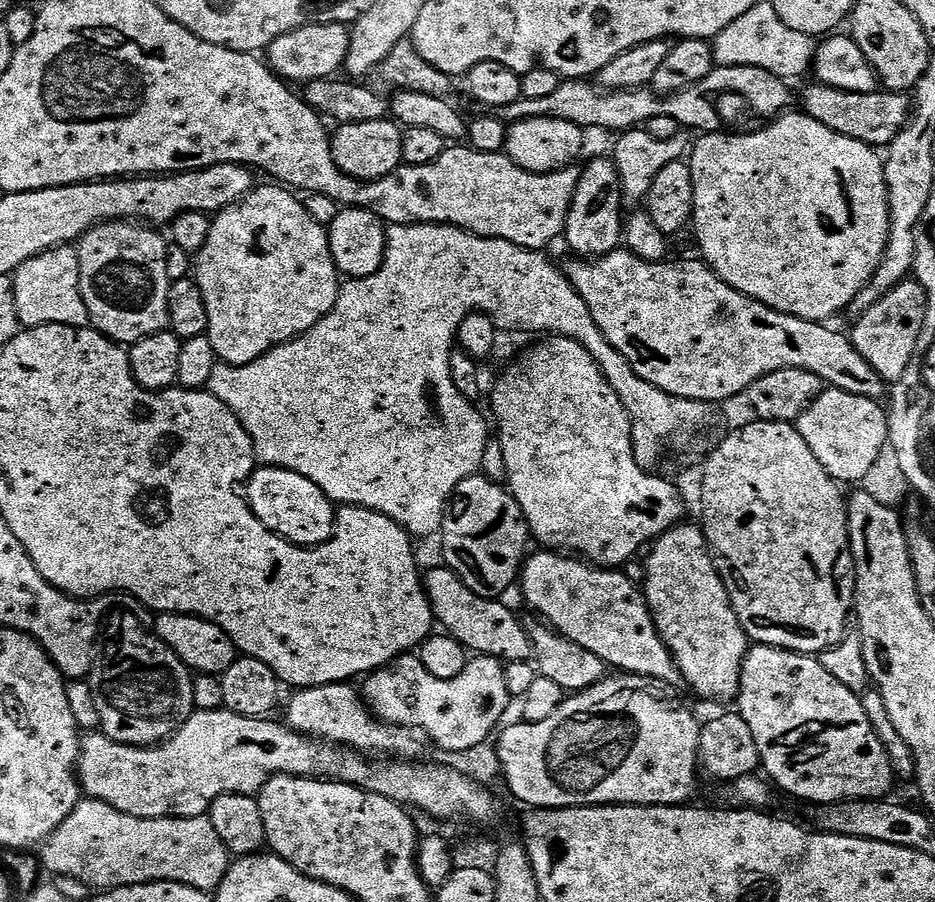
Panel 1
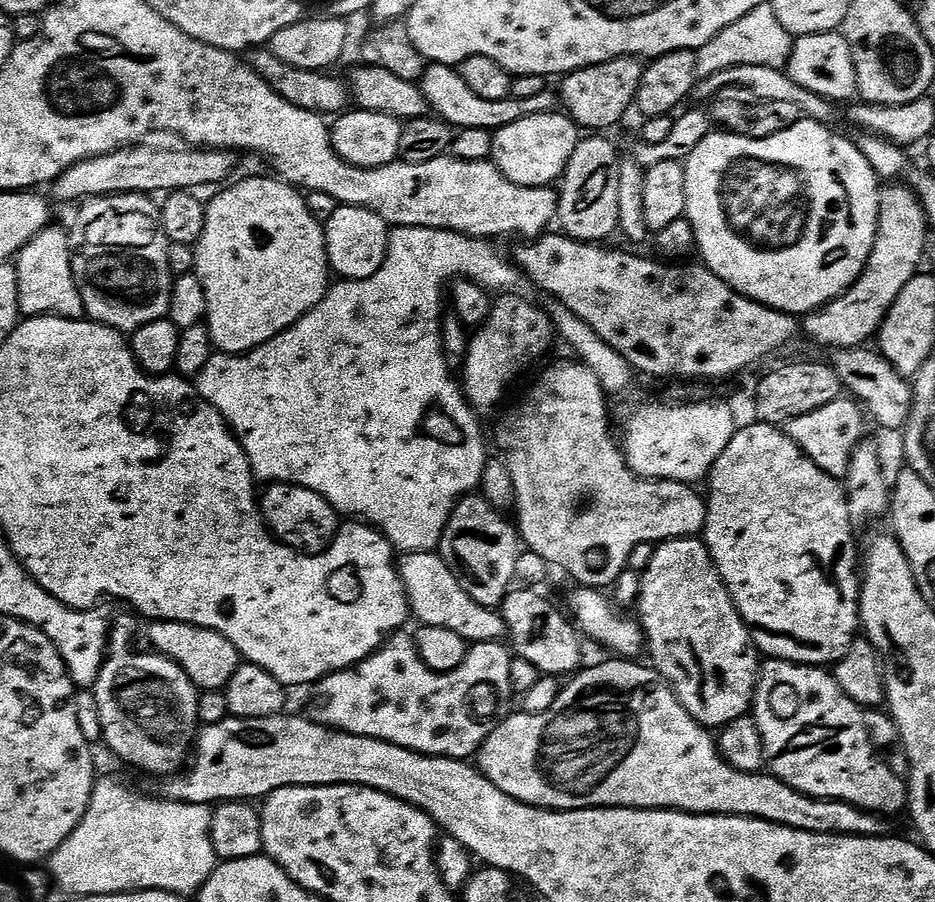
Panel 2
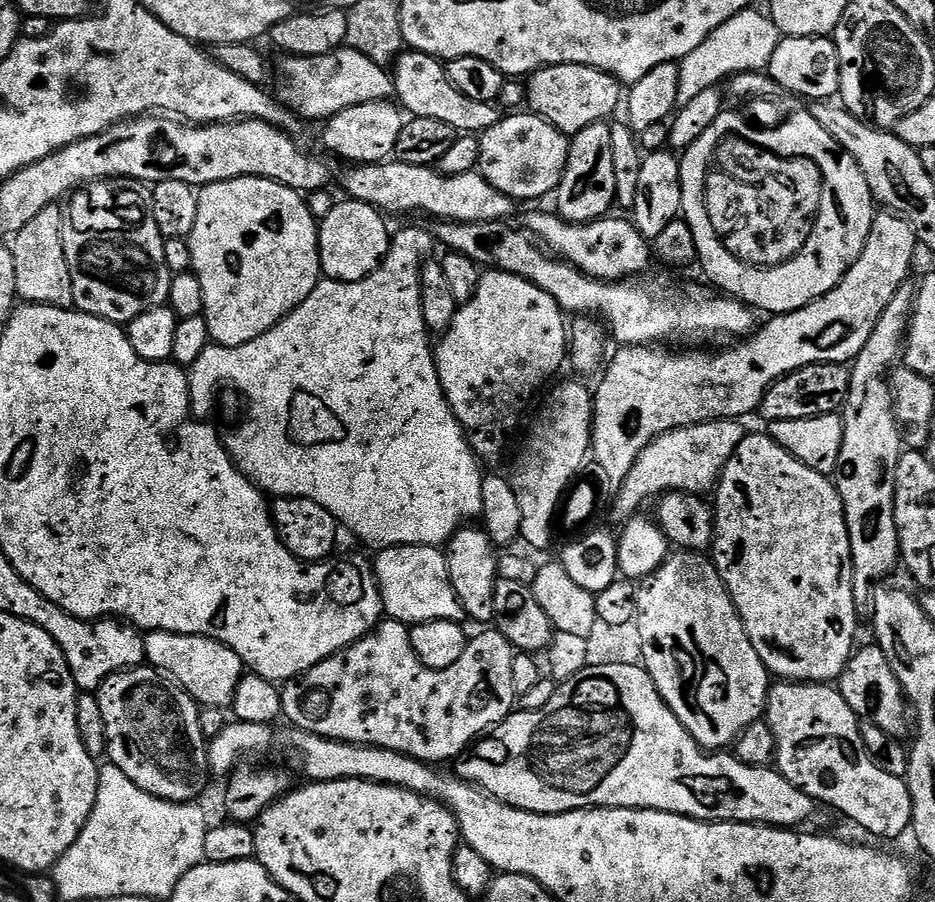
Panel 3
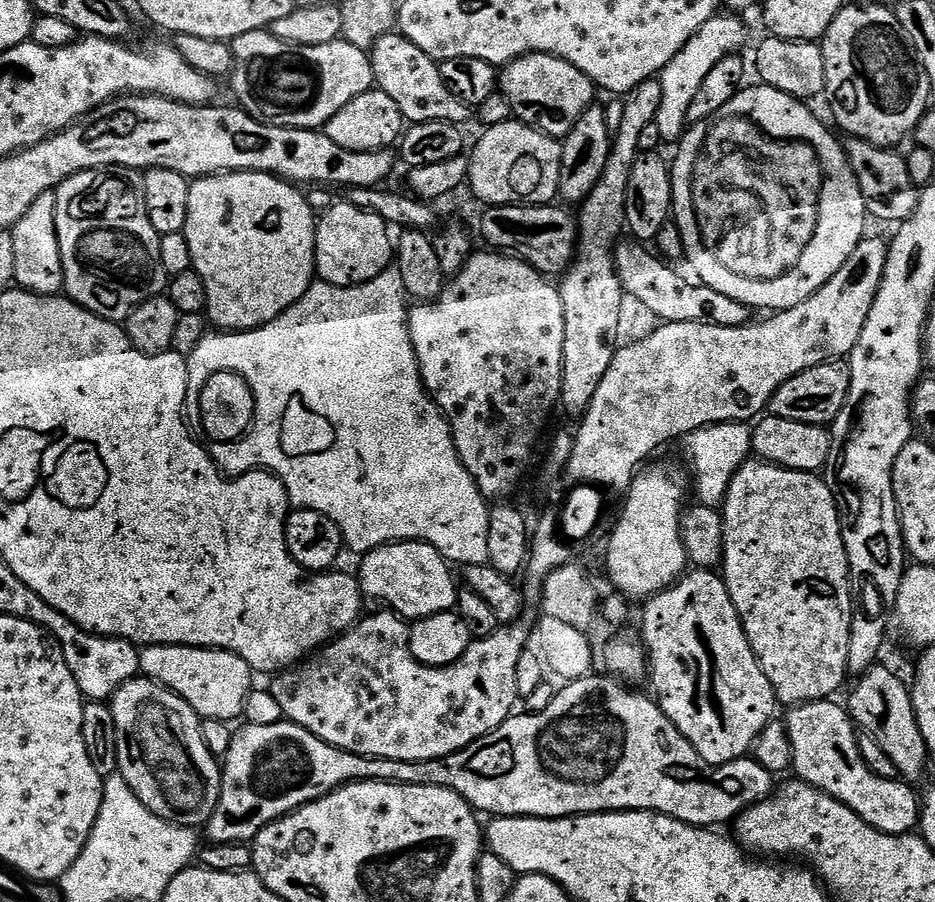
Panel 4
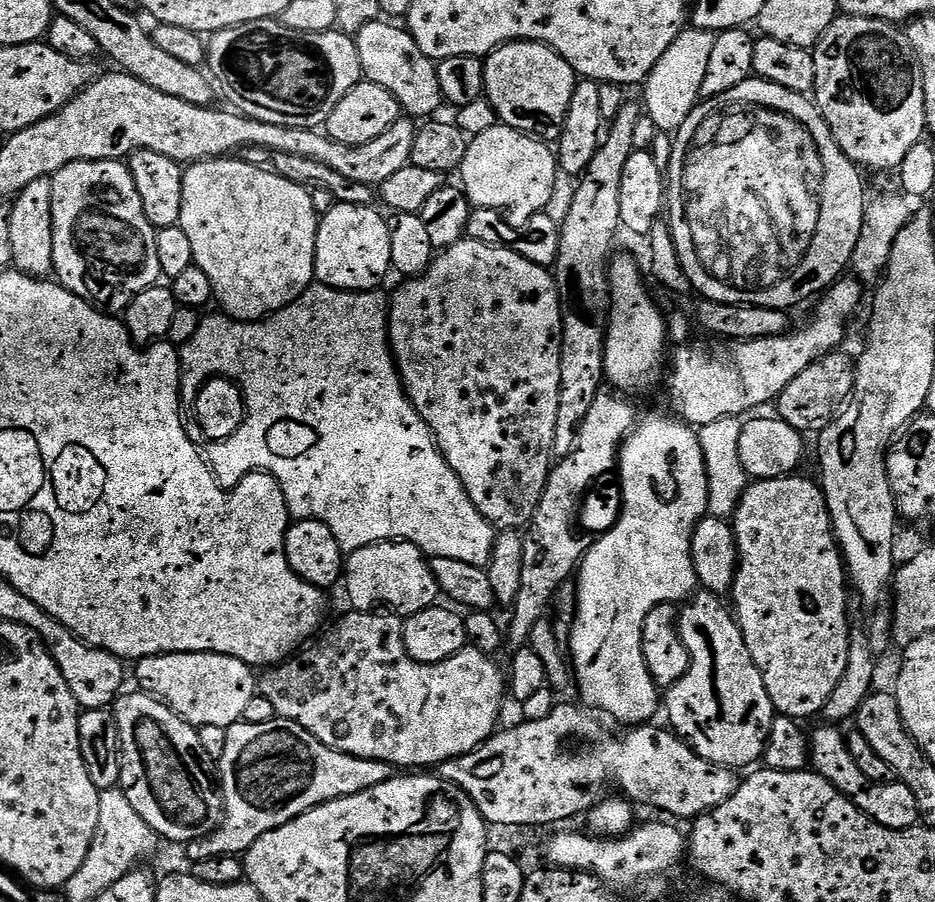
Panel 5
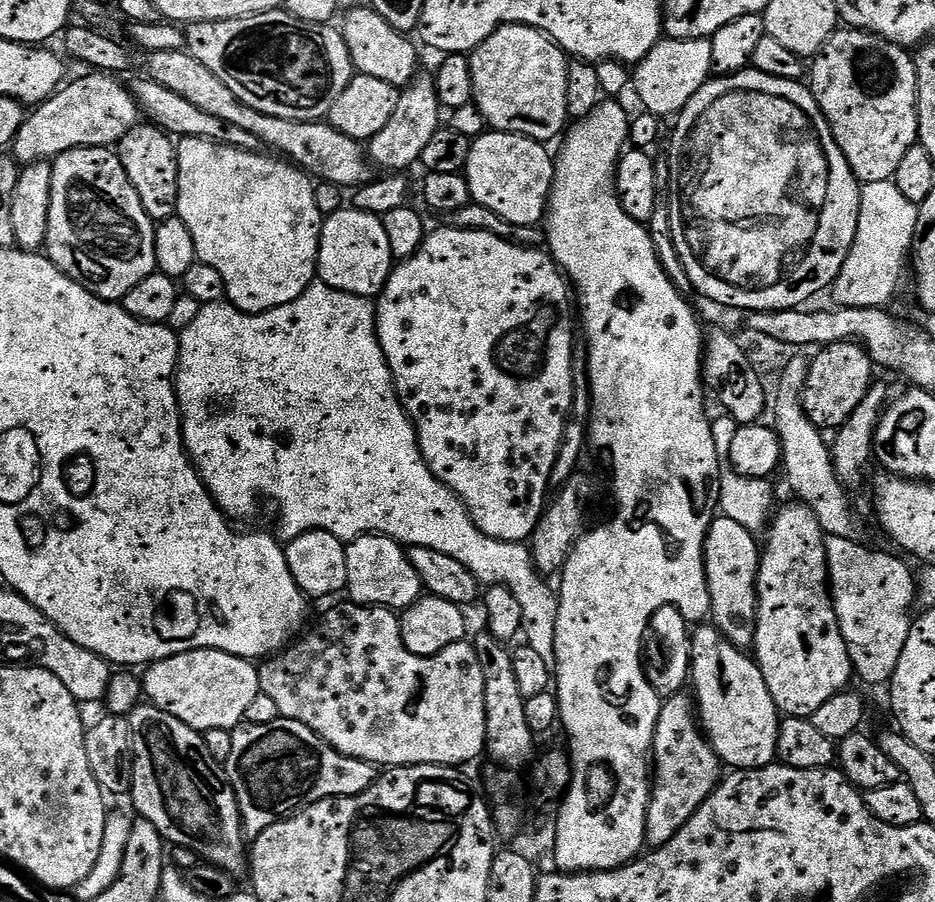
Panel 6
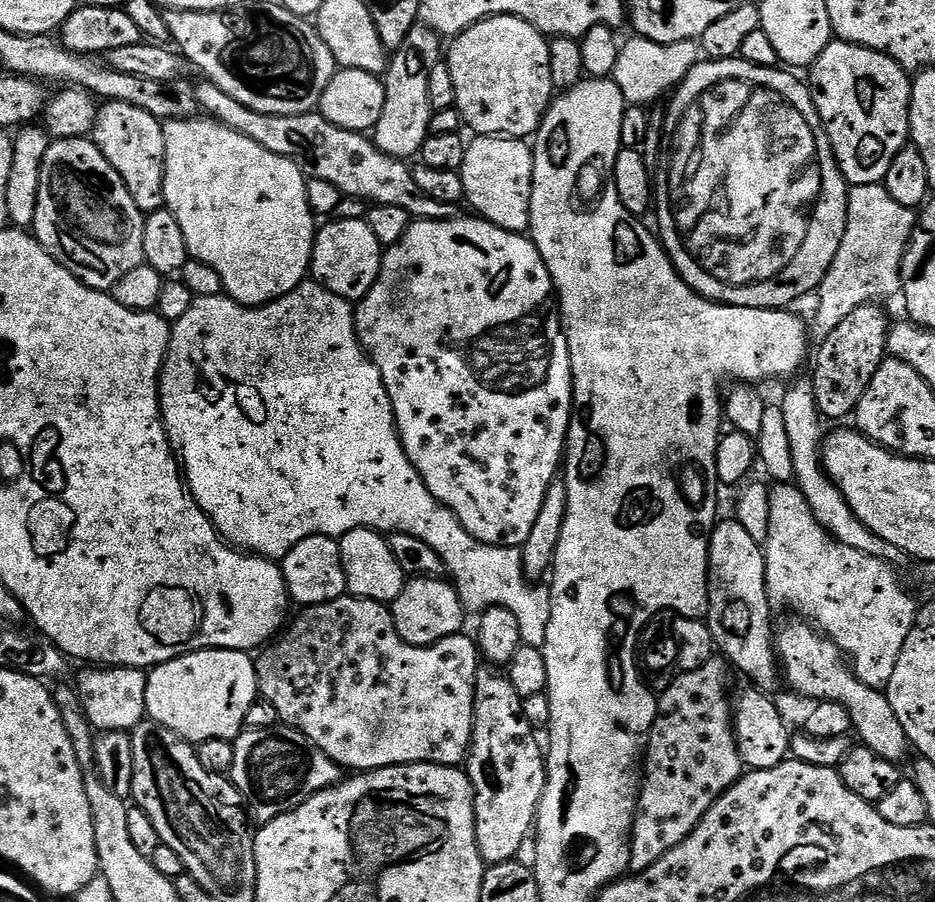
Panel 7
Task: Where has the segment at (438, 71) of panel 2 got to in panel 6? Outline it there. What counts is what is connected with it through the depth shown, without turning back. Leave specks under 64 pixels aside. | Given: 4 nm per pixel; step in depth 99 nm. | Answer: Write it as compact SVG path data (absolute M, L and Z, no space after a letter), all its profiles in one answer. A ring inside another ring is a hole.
M370 6L349 7L344 13L344 45L352 55L352 67L361 76L382 78L382 82L390 82L397 86L408 86L413 83L412 75L416 72L416 48L403 32L394 30Z

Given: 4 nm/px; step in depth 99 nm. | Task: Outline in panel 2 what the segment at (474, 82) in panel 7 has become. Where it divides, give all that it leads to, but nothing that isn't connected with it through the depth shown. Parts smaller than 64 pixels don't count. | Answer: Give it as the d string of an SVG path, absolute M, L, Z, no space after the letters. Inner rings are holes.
M617 56L605 64L595 64L568 73L563 77L561 84L564 85L558 88L558 96L567 115L571 116L581 129L608 130L604 128L614 127L627 114L628 107L631 109L635 105L644 70L645 65L637 57Z

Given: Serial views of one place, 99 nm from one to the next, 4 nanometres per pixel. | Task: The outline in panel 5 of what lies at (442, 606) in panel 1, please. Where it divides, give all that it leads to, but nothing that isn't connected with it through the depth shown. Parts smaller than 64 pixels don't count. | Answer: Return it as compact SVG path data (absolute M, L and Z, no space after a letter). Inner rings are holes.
M383 540L381 544L347 553L342 588L348 591L348 600L352 603L349 605L357 612L370 612L379 606L404 618L433 607L436 596L441 595L429 557L408 540Z

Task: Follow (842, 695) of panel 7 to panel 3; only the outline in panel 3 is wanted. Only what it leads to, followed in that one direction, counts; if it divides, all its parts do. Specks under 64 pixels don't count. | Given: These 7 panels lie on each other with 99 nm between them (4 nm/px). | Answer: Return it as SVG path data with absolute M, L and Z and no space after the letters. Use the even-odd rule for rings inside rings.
M763 431L745 435L742 442L738 442L738 450L734 450L734 454L726 462L723 472L720 473L718 487L715 489L714 495L714 511L716 513L716 538L712 542L710 549L710 559L715 564L718 574L722 578L722 582L728 587L730 598L734 602L734 606L738 610L738 614L742 618L742 626L746 630L746 634L750 638L750 642L754 646L754 650L758 650L758 658L762 658L762 662L768 667L769 673L773 677L779 678L784 682L807 682L809 684L827 684L829 682L839 681L842 670L848 665L848 659L852 657L856 640L856 615L858 609L854 602L854 586L852 585L852 551L850 550L850 534L846 526L846 518L844 517L844 503L838 494L835 483L829 477L824 476L818 470L810 470L810 466L806 466L802 462L798 462L798 458L794 458L794 454L790 454L786 450L782 450L782 446L778 446L778 442L774 442L774 438L765 434Z

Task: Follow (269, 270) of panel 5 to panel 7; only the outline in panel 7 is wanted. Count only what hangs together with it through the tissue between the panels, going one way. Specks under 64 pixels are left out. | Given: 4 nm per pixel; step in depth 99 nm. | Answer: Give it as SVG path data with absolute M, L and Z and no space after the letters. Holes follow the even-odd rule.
M215 118L200 119L169 120L164 124L164 202L167 211L178 218L182 234L186 234L189 257L214 266L224 292L232 299L248 308L258 308L290 294L309 275L318 220L306 194L308 180L290 158L258 146L254 138L238 134Z

